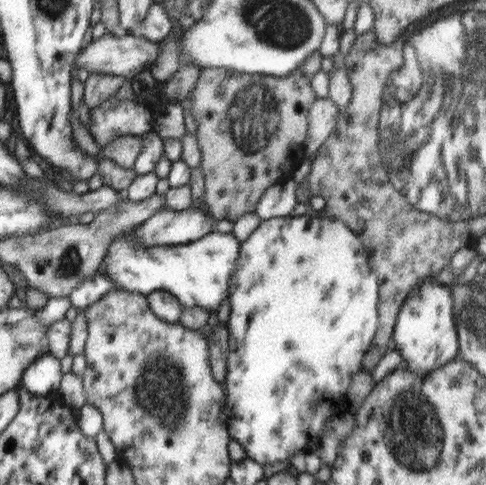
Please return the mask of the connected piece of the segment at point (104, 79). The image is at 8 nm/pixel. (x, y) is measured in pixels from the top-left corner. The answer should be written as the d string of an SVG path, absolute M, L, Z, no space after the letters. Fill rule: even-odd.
M89 73L88 77L84 81L84 86L83 86L83 94L82 98L83 101L85 102L85 105L87 106L87 109L89 110L89 115L90 115L90 110L92 110L95 106L98 106L101 104L101 102L104 102L105 99L110 98L115 92L117 92L117 88L123 84L123 80L126 78L121 75L111 75L111 74L105 74L105 73Z

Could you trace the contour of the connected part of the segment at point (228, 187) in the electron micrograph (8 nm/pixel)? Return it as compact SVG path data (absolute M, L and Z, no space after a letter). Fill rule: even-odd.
M203 68L200 71L196 86L189 94L189 100L192 104L192 115L199 122L195 134L202 157L200 167L207 178L207 192L202 200L207 203L206 210L213 218L235 221L243 214L253 214L261 194L269 186L293 179L295 168L301 164L302 159L306 159L307 114L315 99L311 76L299 70L284 77L237 73L223 68Z

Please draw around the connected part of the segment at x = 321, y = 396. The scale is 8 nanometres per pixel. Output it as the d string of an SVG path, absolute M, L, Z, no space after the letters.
M305 214L298 217L269 218L261 221L257 228L245 240L245 250L241 250L241 258L237 258L237 270L233 269L233 286L229 286L227 298L230 304L229 319L227 319L227 364L225 367L224 406L229 410L231 421L229 436L241 444L246 458L257 464L275 464L287 462L296 452L301 450L316 451L325 428L325 422L337 416L341 410L347 410L345 392L351 384L351 374L361 370L361 358L369 348L369 342L377 330L377 276L371 272L371 260L361 246L361 240L341 222L332 217L317 218Z

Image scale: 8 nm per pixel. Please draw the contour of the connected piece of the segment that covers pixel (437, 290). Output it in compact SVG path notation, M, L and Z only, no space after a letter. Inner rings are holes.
M433 277L423 278L411 287L392 332L392 348L401 354L404 368L427 375L455 359L457 336L453 328L453 302L451 290L434 281Z

